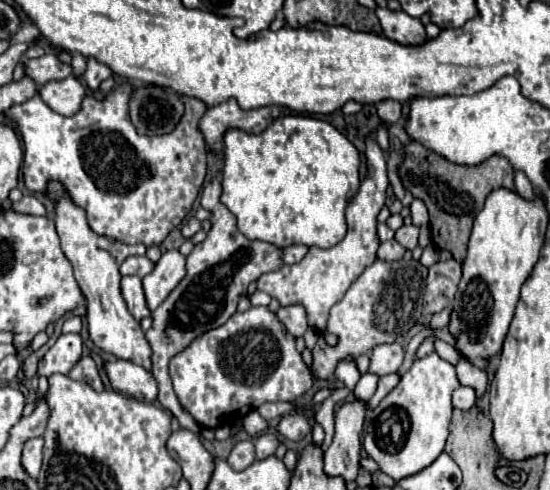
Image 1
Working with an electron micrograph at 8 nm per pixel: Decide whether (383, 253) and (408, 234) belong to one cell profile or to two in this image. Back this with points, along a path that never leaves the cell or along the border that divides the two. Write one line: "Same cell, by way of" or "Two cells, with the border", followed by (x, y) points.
Two cells, with the border (395, 238), (396, 241), (398, 241), (398, 243), (402, 245), (402, 247), (405, 247), (408, 250), (408, 252)

